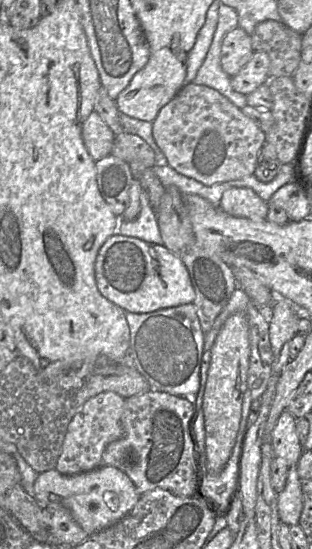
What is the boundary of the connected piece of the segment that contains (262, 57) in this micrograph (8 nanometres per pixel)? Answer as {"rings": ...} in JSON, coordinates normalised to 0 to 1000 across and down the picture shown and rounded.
{"rings":[[[817,93],[801,111],[766,129],[766,133],[740,140],[737,151],[750,166],[785,175],[817,166],[830,157],[859,153],[865,148],[865,107],[856,97],[843,93]]]}

